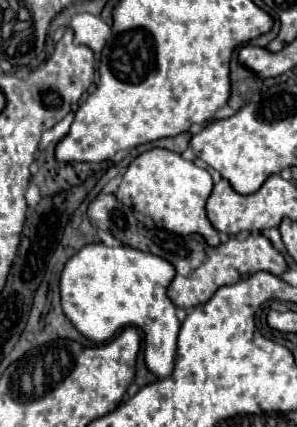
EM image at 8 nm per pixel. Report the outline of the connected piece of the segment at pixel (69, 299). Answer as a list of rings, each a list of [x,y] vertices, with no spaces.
[[[87,244],[77,254],[73,254],[59,280],[59,294],[61,294],[61,308],[63,314],[71,320],[71,324],[95,344],[107,342],[125,326],[135,326],[145,336],[145,364],[147,368],[159,376],[167,378],[173,372],[175,364],[175,350],[177,350],[177,334],[179,334],[179,320],[175,316],[175,304],[167,298],[167,286],[171,284],[175,276],[175,268],[149,252],[135,250],[131,246],[119,246],[119,248],[107,248],[105,244]]]

